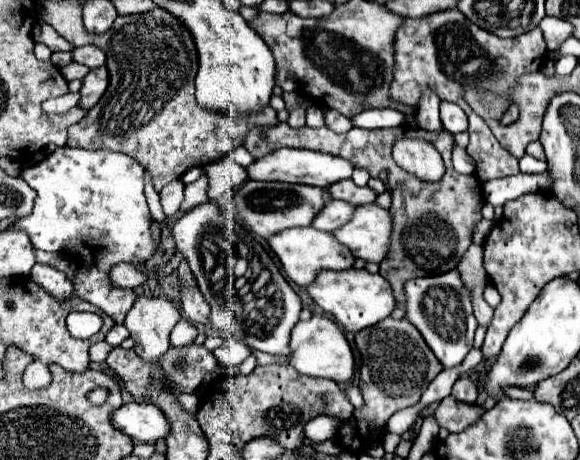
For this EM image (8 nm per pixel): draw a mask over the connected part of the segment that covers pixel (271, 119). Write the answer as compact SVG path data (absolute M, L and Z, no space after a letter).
M266 105L262 111L258 111L258 113L252 113L252 117L250 117L250 127L254 127L254 125L260 125L260 127L270 127L270 125L276 125L278 123L278 119L276 119L276 111L270 107L270 105Z

